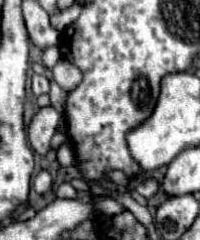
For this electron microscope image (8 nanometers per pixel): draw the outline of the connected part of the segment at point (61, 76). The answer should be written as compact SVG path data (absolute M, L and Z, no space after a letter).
M61 58L61 60L55 64L55 68L53 68L53 78L55 78L55 82L57 82L65 92L71 92L71 90L75 90L75 88L81 84L83 74L81 74L81 70L79 70L75 64L71 64L69 60Z

